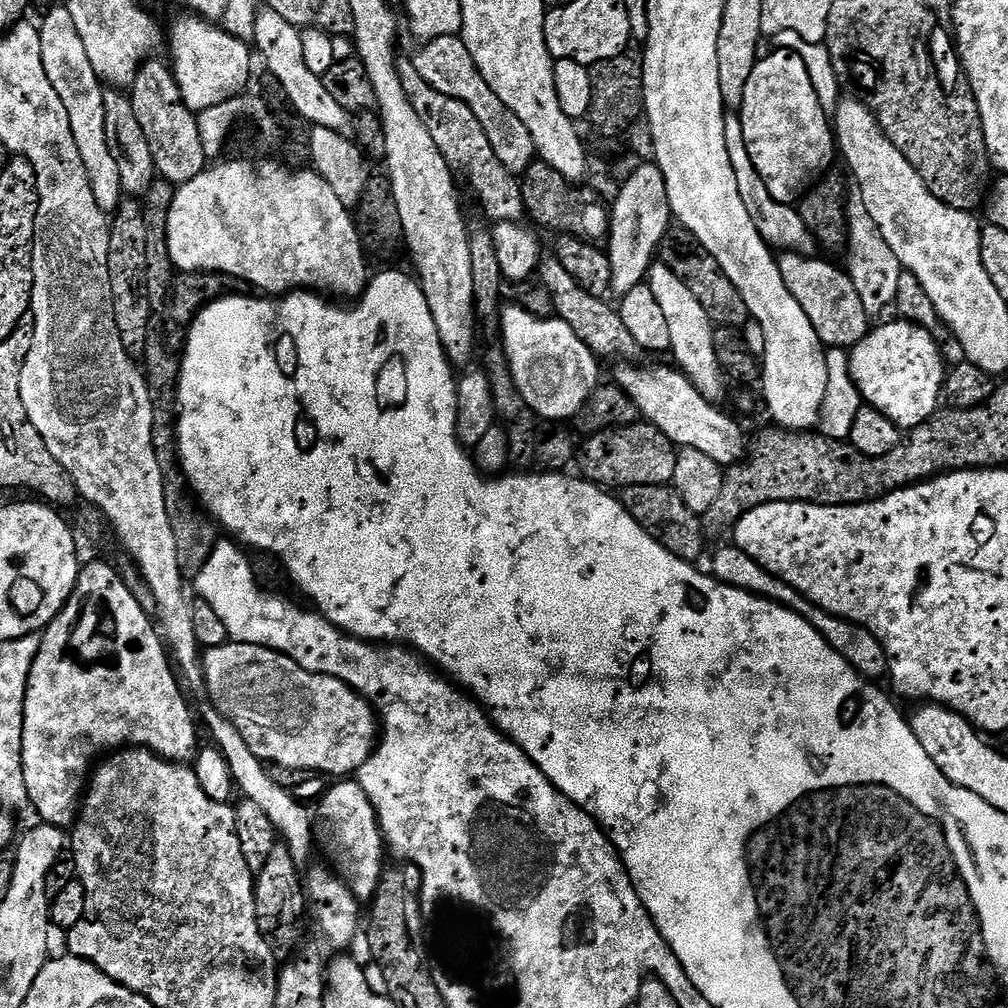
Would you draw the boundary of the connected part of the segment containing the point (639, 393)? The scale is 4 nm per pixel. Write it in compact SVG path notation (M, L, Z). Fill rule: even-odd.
M632 362L621 364L624 365L616 372L615 383L619 384L621 390L632 399L641 417L658 430L662 430L662 434L666 434L666 438L670 438L673 444L680 448L702 450L702 454L714 458L714 462L718 462L721 466L739 464L745 459L746 440L744 444L744 432L740 429L739 422L731 420L713 401L705 400L683 372L672 366L670 368L635 368Z

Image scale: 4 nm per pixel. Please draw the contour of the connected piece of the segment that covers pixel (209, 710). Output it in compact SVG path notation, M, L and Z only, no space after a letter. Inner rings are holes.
M206 704L202 710L202 716L208 723L209 730L212 731L211 743L220 749L230 766L232 783L238 789L239 795L243 799L262 806L266 818L270 818L279 837L283 843L287 844L290 854L297 862L304 862L304 859L312 852L312 844L314 846L313 809L307 803L297 800L291 792L287 792L282 786L278 786L275 775L266 767L265 761L258 759L254 750L250 750L250 746L246 746L246 738L242 738L238 729L219 712L215 705Z

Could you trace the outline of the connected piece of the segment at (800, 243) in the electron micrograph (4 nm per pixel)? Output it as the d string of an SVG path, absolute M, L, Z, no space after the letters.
M725 115L724 121L726 122L726 150L730 150L730 166L734 166L734 178L738 178L738 194L742 194L742 202L746 205L746 210L750 210L750 218L754 218L754 226L758 226L758 234L768 245L781 253L798 252L802 256L811 257L815 253L812 251L818 248L817 241L799 211L791 204L778 202L774 194L766 190L766 182L762 182L758 170L754 170L754 162L750 162L739 115Z

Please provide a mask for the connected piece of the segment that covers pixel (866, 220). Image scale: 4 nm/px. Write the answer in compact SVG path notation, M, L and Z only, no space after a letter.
M853 189L848 195L846 246L850 252L850 260L846 263L846 270L855 284L855 290L862 300L863 306L870 318L882 313L887 307L890 308L897 298L899 279L903 272L898 256L890 246L886 245L886 240L882 238L881 232L877 229L866 208L859 189Z

